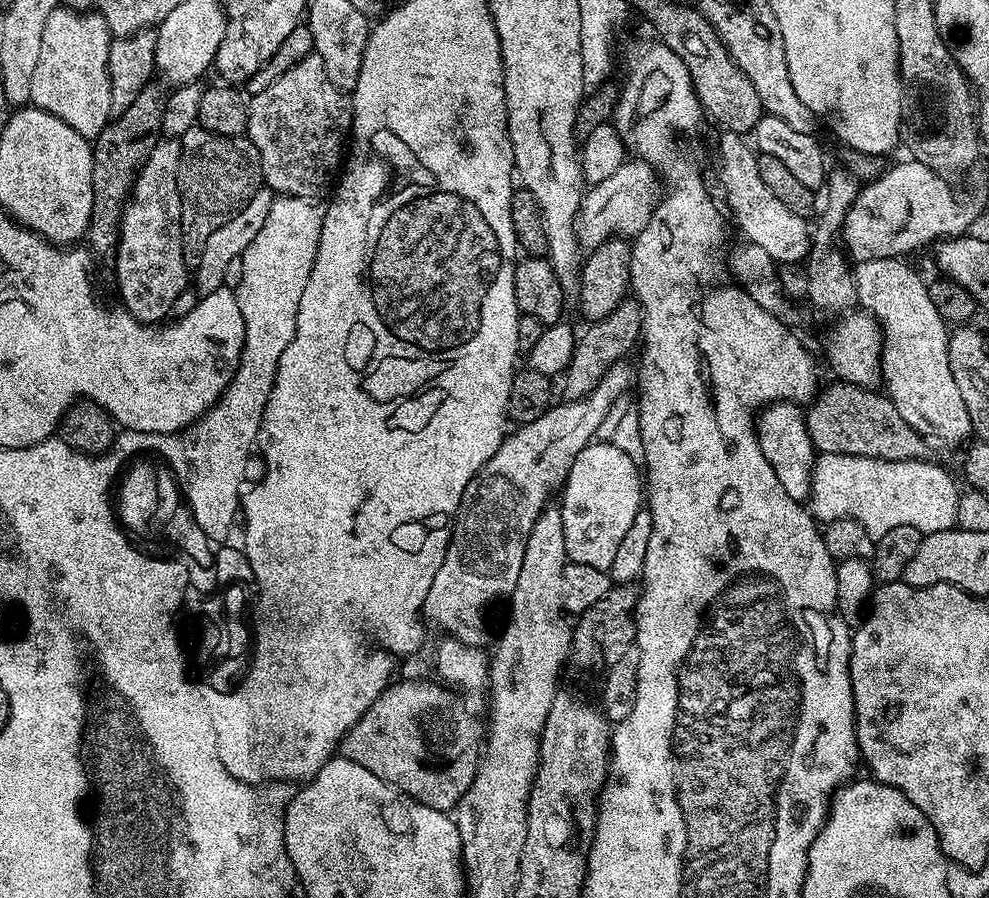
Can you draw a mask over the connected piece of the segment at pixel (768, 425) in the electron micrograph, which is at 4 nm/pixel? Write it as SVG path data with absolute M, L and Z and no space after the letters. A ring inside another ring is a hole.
M777 400L775 404L761 407L754 420L756 437L760 439L760 449L762 454L766 454L766 462L770 462L774 474L778 474L778 482L782 482L786 494L801 502L807 501L812 493L812 468L818 455L812 445L805 416L805 409L799 403Z

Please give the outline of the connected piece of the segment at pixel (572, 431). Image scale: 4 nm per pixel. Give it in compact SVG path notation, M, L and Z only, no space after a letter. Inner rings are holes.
M619 362L610 366L597 386L584 397L574 401L564 400L560 404L553 403L541 416L534 418L534 422L519 425L515 429L517 432L509 431L495 454L474 474L450 524L446 558L442 566L438 566L438 574L434 574L430 594L426 594L422 616L429 625L432 623L434 627L441 628L444 634L469 648L480 648L483 645L483 640L488 636L488 607L495 600L503 601L511 597L518 582L518 574L522 574L522 554L526 554L530 530L541 508L545 507L547 500L544 499L547 498L548 491L551 488L559 489L568 479L574 458L578 458L584 447L597 439L596 431L603 426L608 415L613 415L612 407L615 406L616 399L631 384L633 387L634 368L626 363L628 362Z

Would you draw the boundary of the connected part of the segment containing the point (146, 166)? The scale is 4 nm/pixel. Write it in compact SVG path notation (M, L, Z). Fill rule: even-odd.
M161 138L154 146L154 150L150 150L150 154L146 158L146 162L140 168L140 172L136 176L136 181L132 187L132 195L129 196L127 204L124 206L124 216L120 219L120 240L116 244L114 259L116 259L116 288L120 291L119 303L126 309L135 320L142 321L143 324L159 325L165 319L173 305L174 298L178 294L189 287L190 284L190 265L184 260L184 247L182 246L182 226L180 219L182 218L182 206L180 205L180 191L178 190L178 162L180 161L180 141L176 138Z

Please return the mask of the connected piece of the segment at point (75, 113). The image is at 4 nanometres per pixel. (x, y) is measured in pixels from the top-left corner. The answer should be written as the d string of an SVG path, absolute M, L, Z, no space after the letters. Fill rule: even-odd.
M63 6L56 8L50 18L46 18L46 30L42 30L42 54L38 54L38 67L34 70L34 82L30 82L30 101L35 107L62 118L66 126L78 130L89 142L104 129L114 113L110 106L110 74L108 59L114 37L99 11L75 12Z

